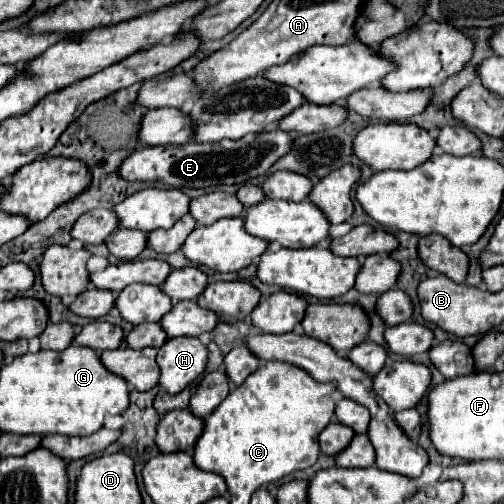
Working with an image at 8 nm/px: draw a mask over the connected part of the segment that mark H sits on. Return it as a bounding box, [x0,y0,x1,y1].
[157,338,209,394]

